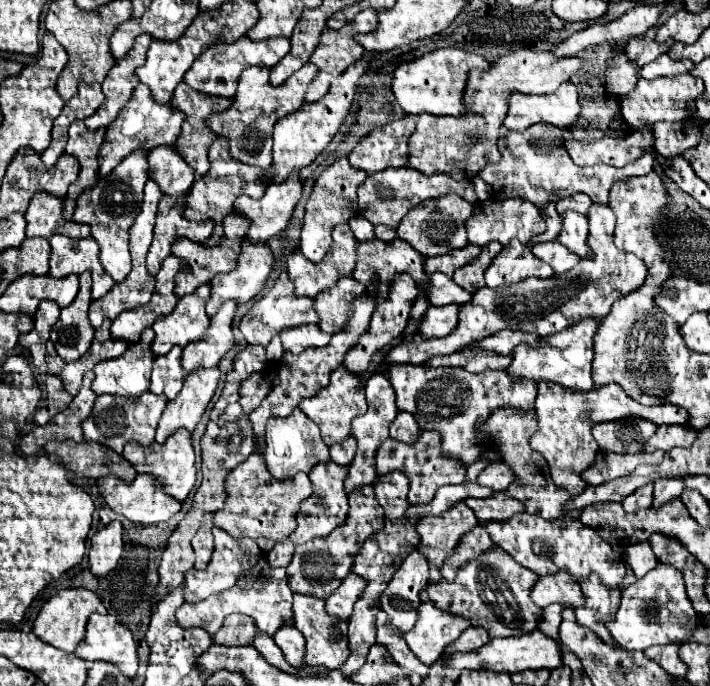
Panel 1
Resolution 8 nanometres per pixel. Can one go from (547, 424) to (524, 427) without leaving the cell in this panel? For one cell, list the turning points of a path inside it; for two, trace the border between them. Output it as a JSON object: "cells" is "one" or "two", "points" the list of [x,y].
{"cells":"two","points":[[534,406],[537,413],[538,428],[530,437],[528,441],[529,446],[544,457],[554,485],[561,490],[568,491],[571,496]]}

